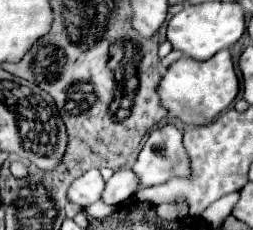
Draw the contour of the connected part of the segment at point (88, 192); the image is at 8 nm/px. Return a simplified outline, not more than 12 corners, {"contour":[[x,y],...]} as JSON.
{"contour":[[89,169],[67,191],[81,207],[101,199],[105,181],[99,169]]}

